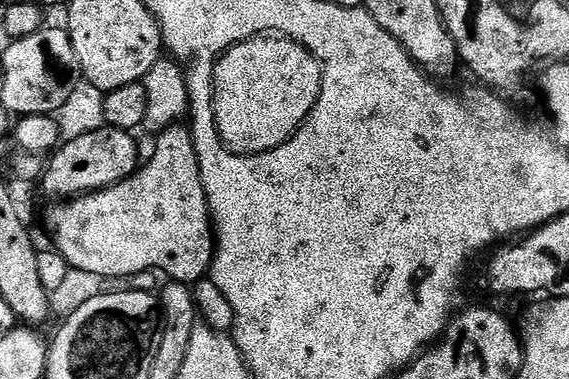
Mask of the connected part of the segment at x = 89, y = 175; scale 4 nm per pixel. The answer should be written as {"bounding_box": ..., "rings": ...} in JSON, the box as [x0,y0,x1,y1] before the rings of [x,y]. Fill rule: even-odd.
{"bounding_box":[41,125,141,200],"rings":[[[103,125],[101,129],[93,130],[73,140],[62,143],[50,157],[41,186],[44,192],[53,200],[64,200],[94,192],[97,189],[108,188],[124,178],[129,177],[141,164],[139,148],[132,133],[117,127]]]}

